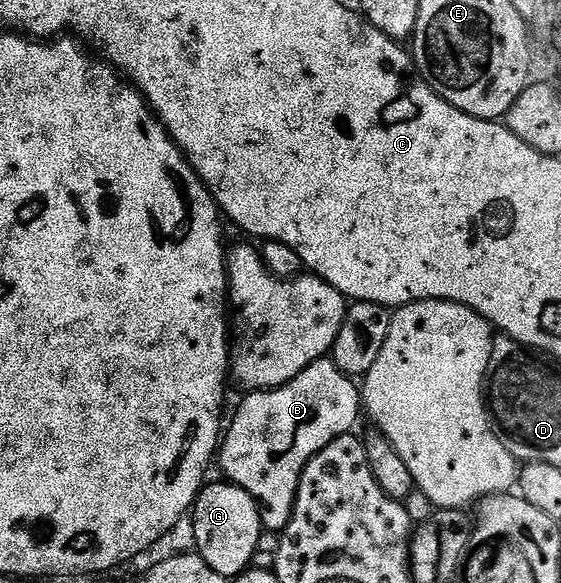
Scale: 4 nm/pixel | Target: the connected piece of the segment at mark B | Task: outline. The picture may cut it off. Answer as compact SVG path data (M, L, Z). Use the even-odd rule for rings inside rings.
M329 357L316 360L308 367L304 372L300 372L300 376L296 376L288 384L278 386L274 390L256 390L245 395L246 399L238 406L238 411L234 414L234 419L229 419L228 425L224 430L224 437L220 443L220 462L222 458L222 470L224 473L225 481L233 482L234 485L244 488L244 492L248 492L250 495L258 501L259 507L262 512L262 524L267 531L275 530L275 532L281 532L286 529L288 523L290 523L290 517L294 511L294 501L298 495L298 485L302 479L302 473L304 468L318 455L321 450L328 448L328 444L332 444L340 436L351 433L355 429L354 425L358 422L358 410L363 409L362 396L360 393L360 386L355 379L349 378L344 372L340 372L340 368L336 368L336 364Z

